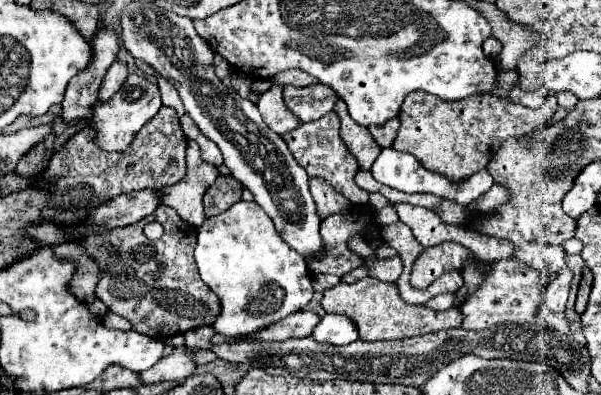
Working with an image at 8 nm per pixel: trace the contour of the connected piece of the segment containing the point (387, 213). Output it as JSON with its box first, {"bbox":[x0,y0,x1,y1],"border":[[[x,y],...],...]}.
{"bbox":[377,205,399,225],"border":[[[387,205],[387,207],[377,211],[377,223],[379,225],[389,225],[389,223],[397,223],[397,221],[399,221],[399,217],[397,217],[393,205]]]}

